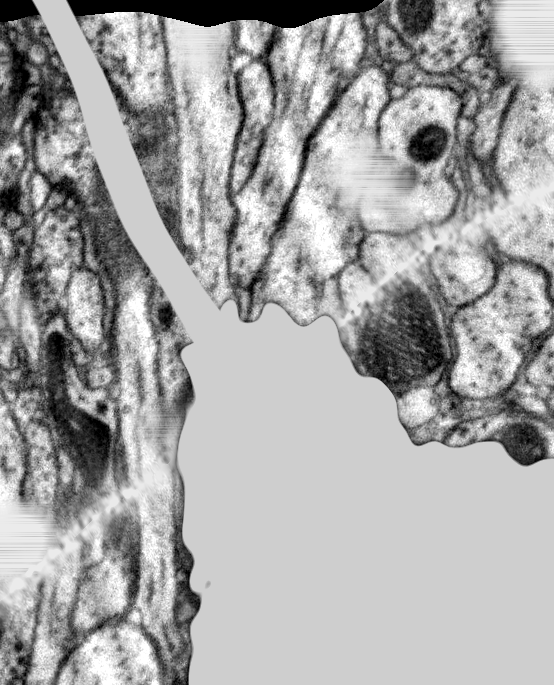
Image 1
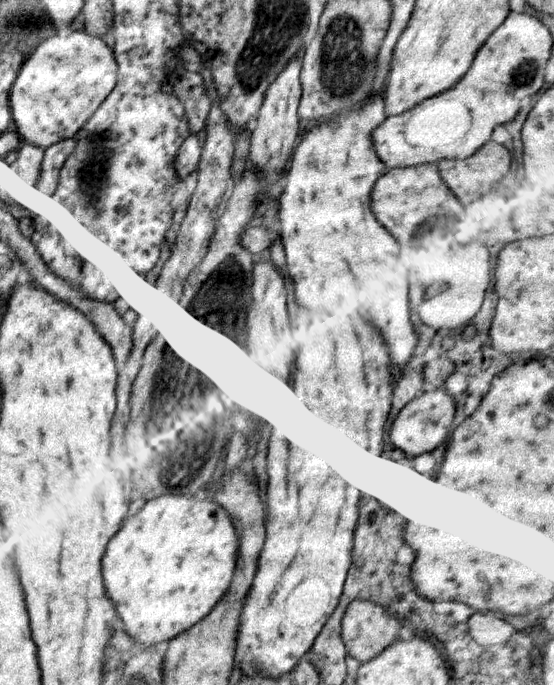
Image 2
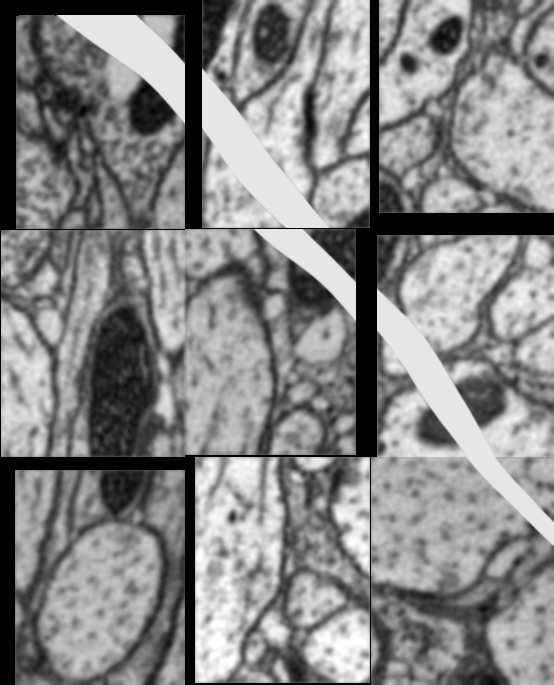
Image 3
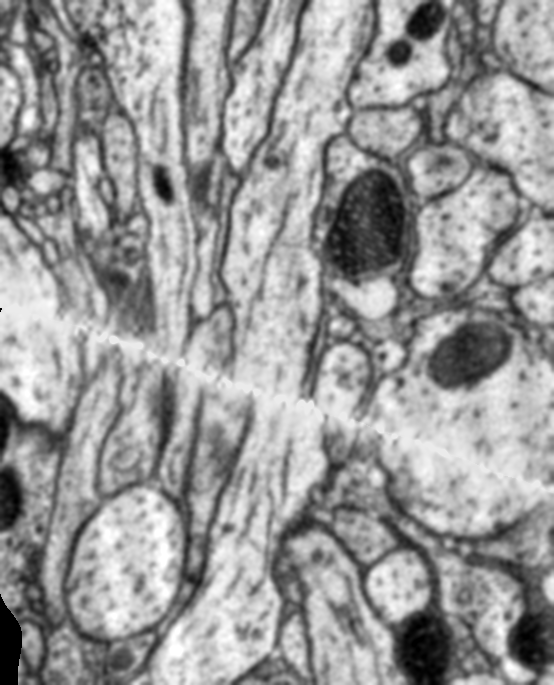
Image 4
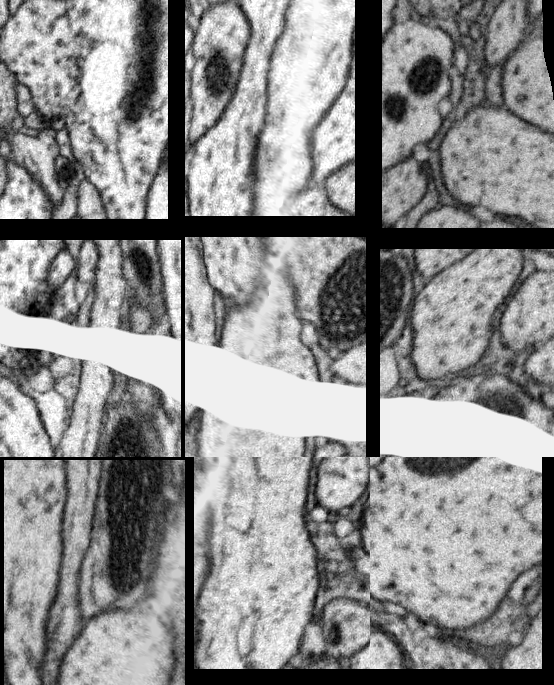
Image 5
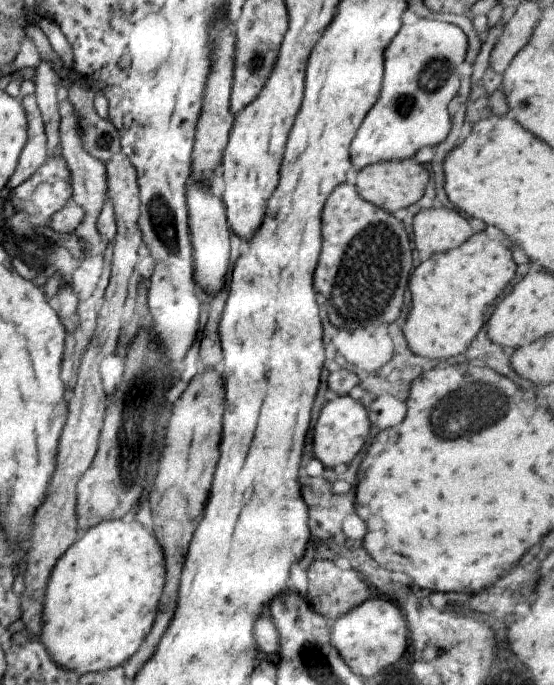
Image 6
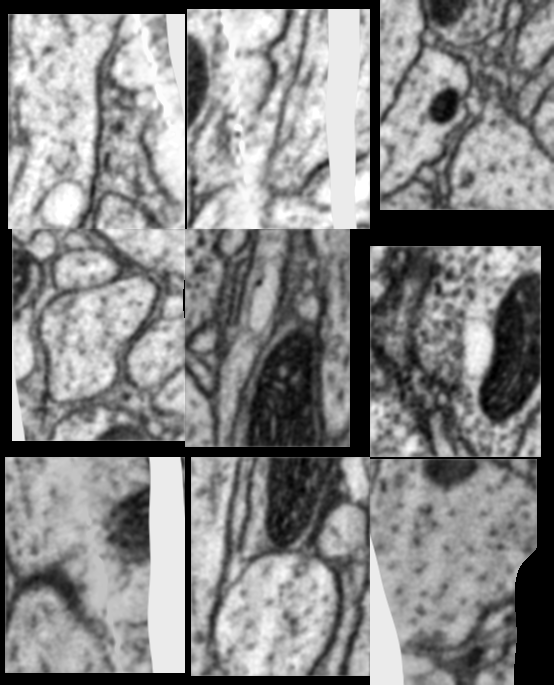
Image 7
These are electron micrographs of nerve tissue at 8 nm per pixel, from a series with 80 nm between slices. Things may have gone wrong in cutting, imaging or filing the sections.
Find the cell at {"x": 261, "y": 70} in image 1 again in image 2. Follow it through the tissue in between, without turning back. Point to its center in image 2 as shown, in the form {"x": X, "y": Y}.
{"x": 343, "y": 53}

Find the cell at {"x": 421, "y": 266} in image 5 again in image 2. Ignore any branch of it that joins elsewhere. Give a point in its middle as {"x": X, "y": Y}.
{"x": 537, "y": 217}

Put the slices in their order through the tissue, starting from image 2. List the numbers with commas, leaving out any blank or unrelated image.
2, 7, 3, 5, 6, 4, 1

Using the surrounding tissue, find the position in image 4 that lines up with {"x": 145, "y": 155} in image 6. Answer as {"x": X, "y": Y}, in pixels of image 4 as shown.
{"x": 142, "y": 108}

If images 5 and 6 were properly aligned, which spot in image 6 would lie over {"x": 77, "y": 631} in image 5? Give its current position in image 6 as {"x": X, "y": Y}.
{"x": 79, "y": 536}

